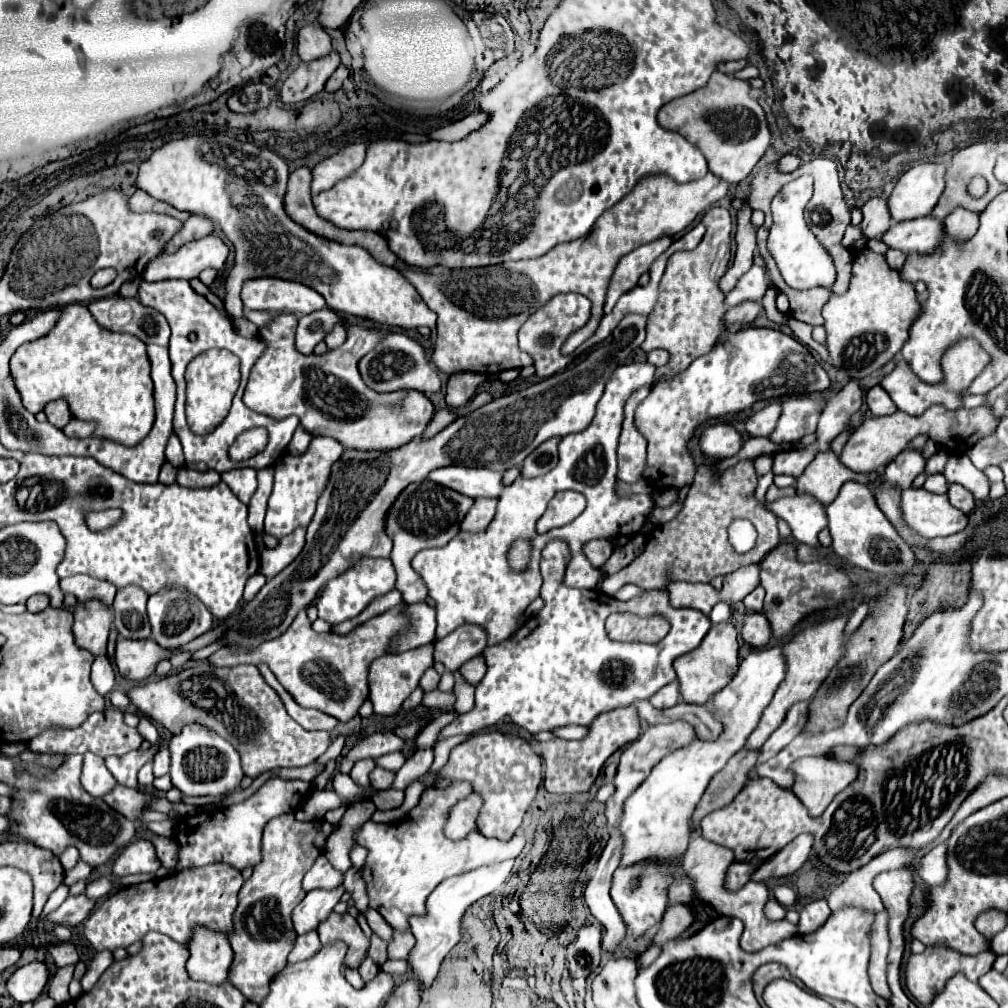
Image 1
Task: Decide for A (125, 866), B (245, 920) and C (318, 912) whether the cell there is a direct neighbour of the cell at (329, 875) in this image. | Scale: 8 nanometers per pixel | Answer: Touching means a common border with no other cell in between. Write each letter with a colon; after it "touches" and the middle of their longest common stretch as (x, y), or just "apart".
A: apart
B: touches (307, 871)
C: touches (324, 888)

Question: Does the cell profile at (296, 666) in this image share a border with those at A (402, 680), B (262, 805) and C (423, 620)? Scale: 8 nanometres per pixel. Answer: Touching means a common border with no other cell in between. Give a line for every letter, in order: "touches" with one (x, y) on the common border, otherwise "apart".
A: touches (368, 673)
B: apart
C: touches (403, 631)

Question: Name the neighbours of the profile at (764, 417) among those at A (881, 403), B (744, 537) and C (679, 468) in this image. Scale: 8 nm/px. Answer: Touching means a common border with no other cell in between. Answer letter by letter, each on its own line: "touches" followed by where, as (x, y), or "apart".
A: apart
B: apart
C: touches (772, 399)

